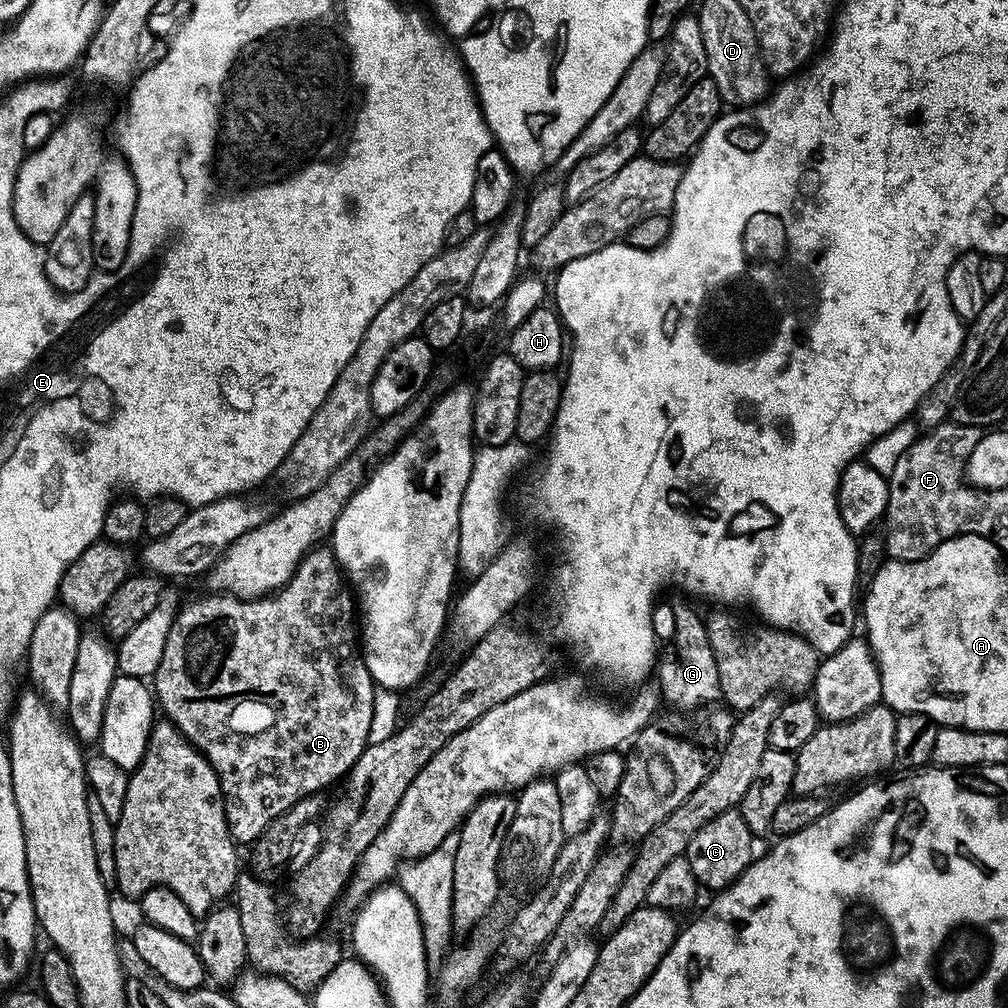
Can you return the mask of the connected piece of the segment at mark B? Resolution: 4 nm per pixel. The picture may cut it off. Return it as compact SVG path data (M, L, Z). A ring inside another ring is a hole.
M304 559L294 570L292 577L269 595L248 599L227 594L207 594L201 600L190 601L185 608L183 605L170 626L170 634L166 634L166 650L162 650L162 662L158 662L154 677L154 696L163 715L212 764L220 780L220 792L224 796L228 829L232 839L240 846L255 842L270 826L270 822L274 822L274 818L281 816L303 796L323 793L323 788L331 780L339 781L352 769L354 762L358 762L358 758L369 745L370 718L374 714L374 698L378 688L366 666L362 644L358 639L357 601L343 571L328 572L326 561L312 559Z

